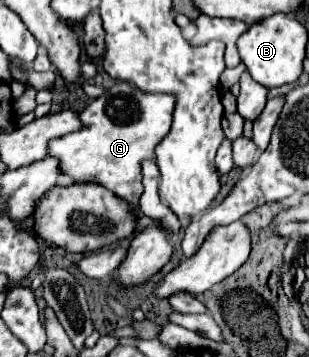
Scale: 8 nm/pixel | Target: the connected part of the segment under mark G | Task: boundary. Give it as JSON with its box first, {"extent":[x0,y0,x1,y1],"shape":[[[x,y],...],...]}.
{"extent":[50,82,176,208],"shape":[[[118,82],[104,92],[104,96],[96,98],[84,112],[80,112],[80,120],[86,124],[82,132],[72,132],[64,138],[56,138],[50,142],[50,156],[60,160],[62,172],[70,174],[76,182],[96,182],[124,198],[136,208],[136,198],[142,194],[140,190],[140,166],[144,160],[154,158],[154,148],[168,134],[172,124],[172,110],[176,108],[176,98],[172,94],[144,94],[136,90],[130,82]]]}

